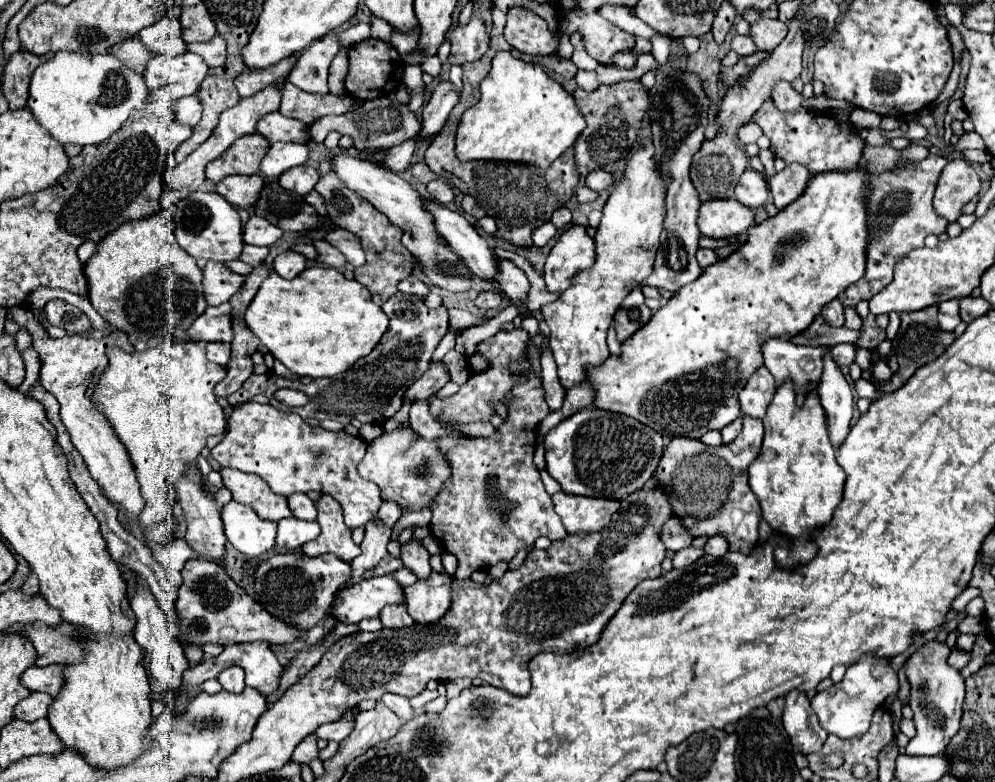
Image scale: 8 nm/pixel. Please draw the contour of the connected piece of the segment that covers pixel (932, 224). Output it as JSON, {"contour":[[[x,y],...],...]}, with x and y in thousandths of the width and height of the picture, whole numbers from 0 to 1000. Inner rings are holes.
{"contour":[[[935,197],[931,205],[921,210],[903,210],[898,220],[876,225],[876,251],[874,251],[874,307],[872,307],[872,332],[870,350],[866,358],[858,361],[850,371],[848,391],[860,391],[864,384],[874,384],[878,376],[888,371],[898,355],[898,340],[915,320],[927,317],[929,304],[935,299],[945,302],[951,297],[953,284],[937,271],[937,251],[941,243],[941,230],[953,205],[945,197]]]}

